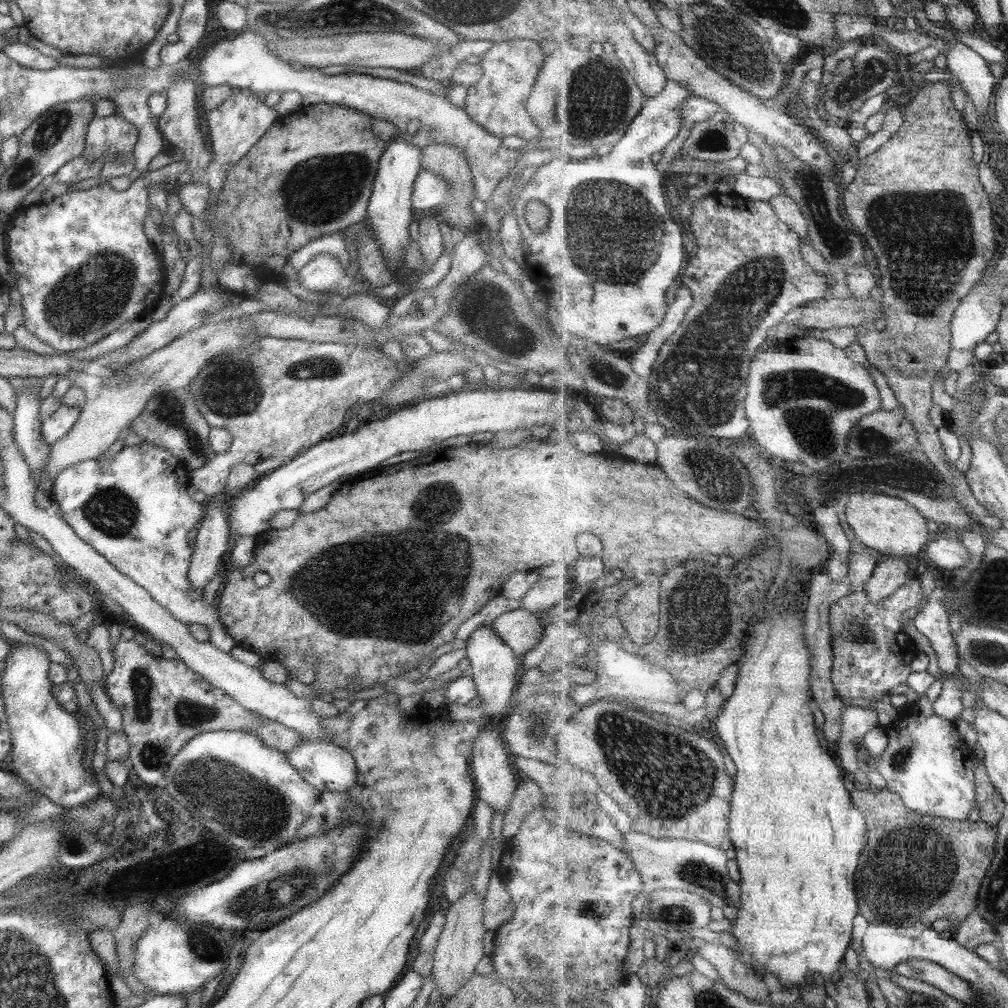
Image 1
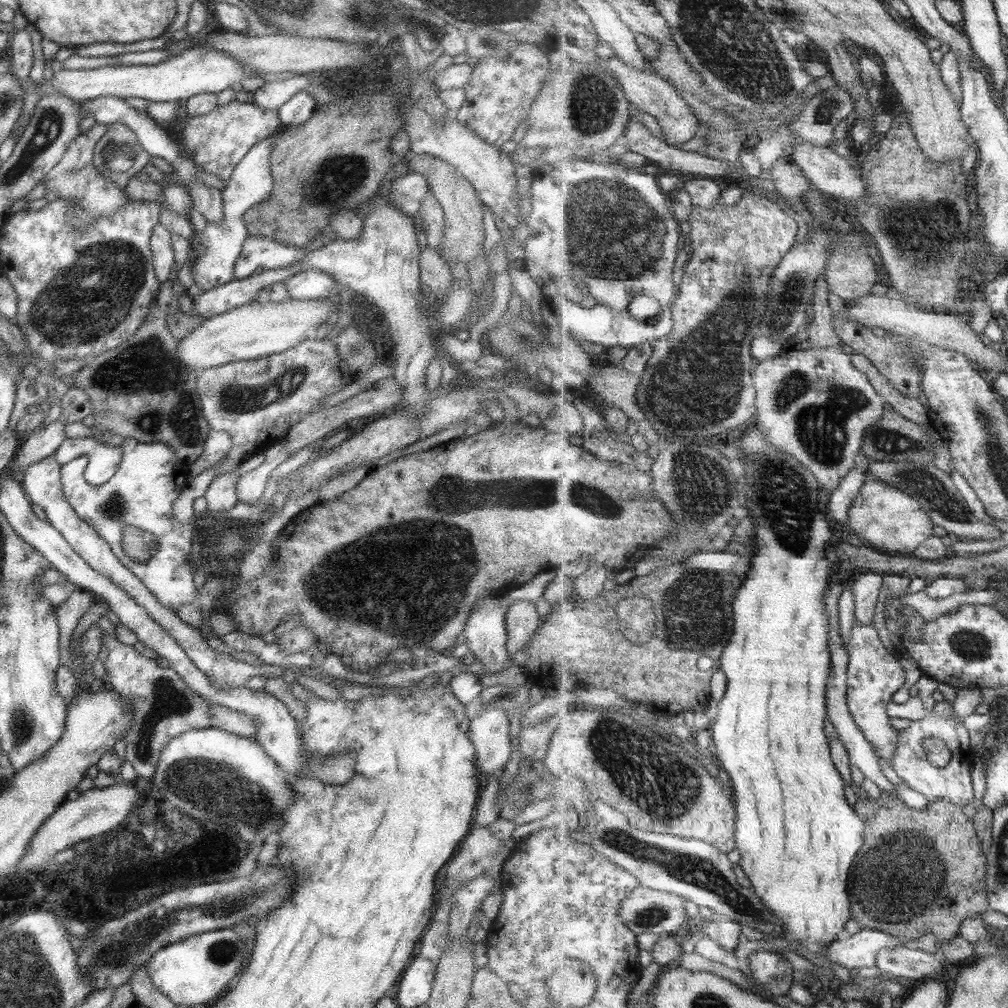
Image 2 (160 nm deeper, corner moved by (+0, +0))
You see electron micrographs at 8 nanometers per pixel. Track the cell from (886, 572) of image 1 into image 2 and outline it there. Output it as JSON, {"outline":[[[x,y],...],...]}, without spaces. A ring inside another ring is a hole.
{"outline":[[[857,571],[850,589],[855,596],[855,617],[861,624],[871,624],[879,602],[879,590],[887,584],[885,575],[868,571]]]}

